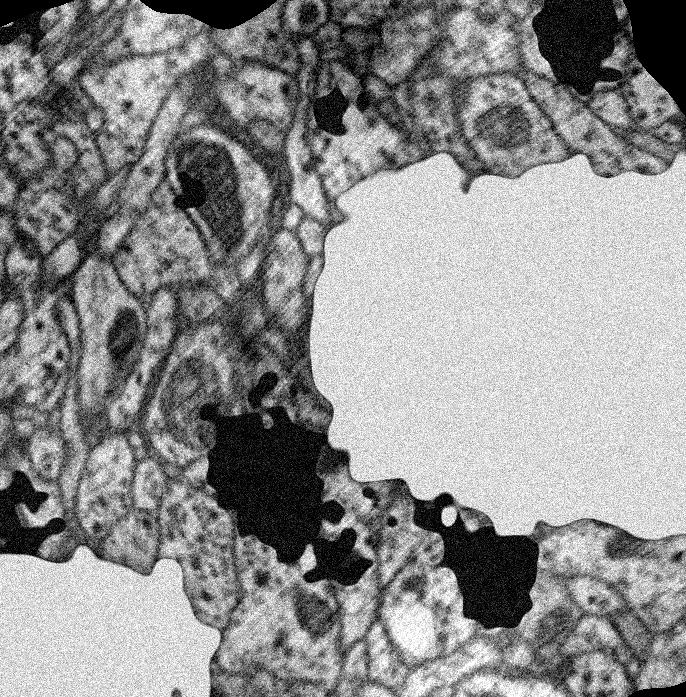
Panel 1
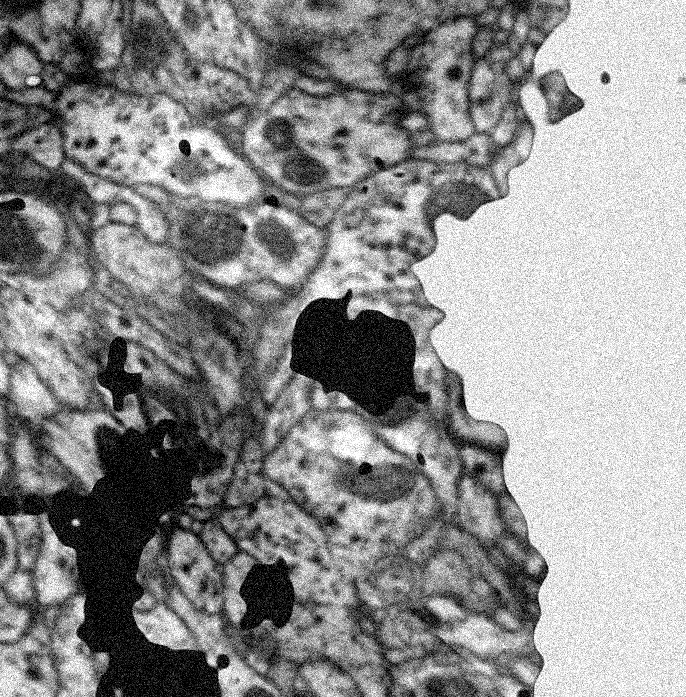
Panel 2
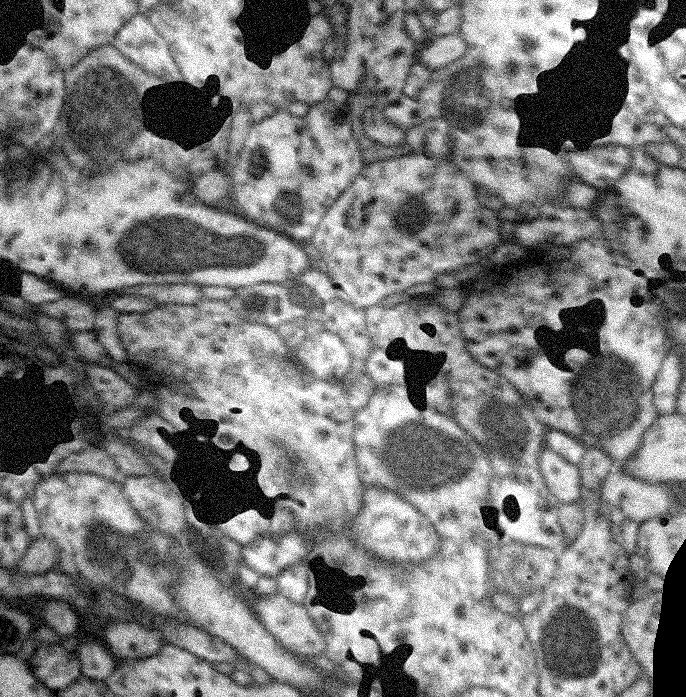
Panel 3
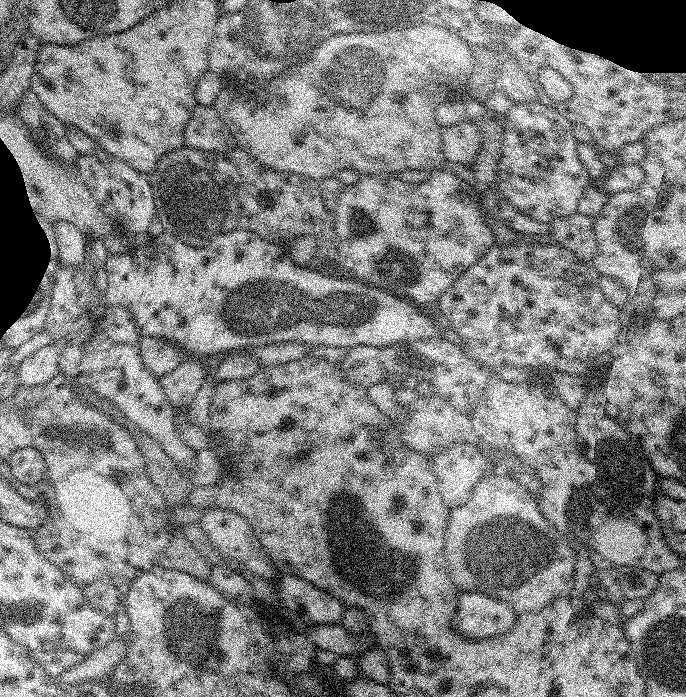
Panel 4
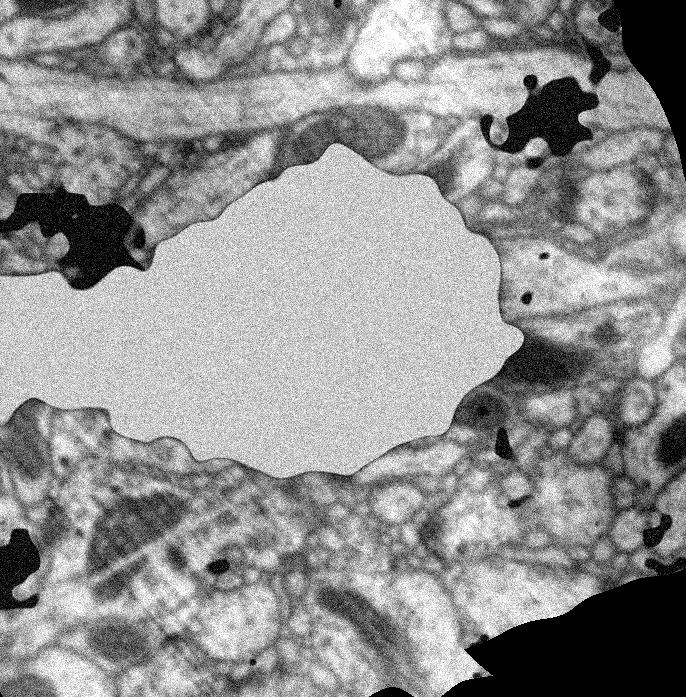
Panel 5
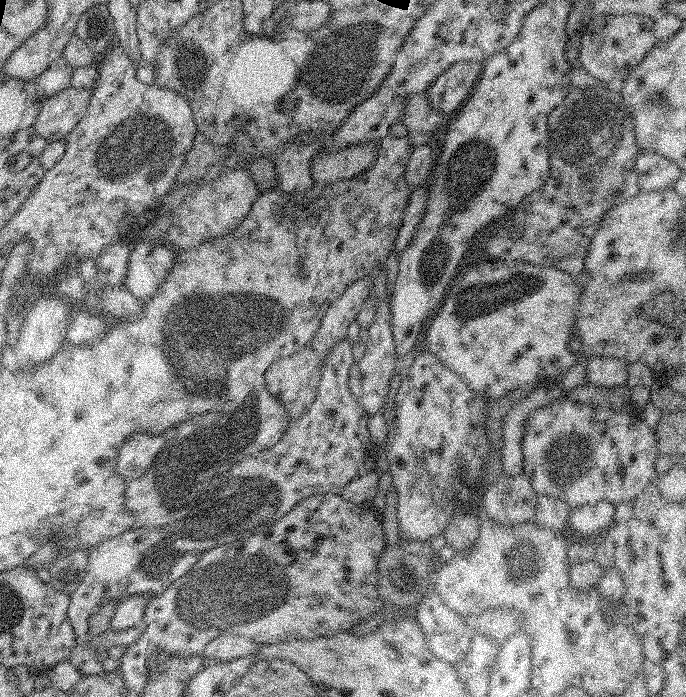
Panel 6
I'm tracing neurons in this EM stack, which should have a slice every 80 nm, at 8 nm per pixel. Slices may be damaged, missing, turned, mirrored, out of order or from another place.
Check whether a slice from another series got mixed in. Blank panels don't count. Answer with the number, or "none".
5

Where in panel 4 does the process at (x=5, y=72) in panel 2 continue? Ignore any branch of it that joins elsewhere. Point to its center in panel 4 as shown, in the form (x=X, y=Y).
(x=72, y=244)

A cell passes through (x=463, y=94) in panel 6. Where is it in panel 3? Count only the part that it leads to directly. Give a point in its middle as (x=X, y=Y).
(x=36, y=291)

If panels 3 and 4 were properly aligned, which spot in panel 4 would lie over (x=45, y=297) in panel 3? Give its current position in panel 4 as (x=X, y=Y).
(x=158, y=366)

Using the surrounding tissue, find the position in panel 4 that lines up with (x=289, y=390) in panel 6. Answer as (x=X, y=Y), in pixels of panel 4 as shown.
(x=469, y=479)

